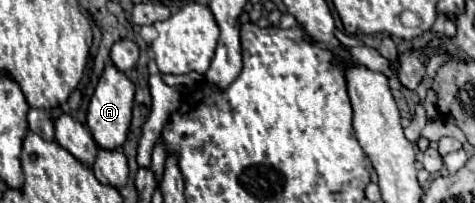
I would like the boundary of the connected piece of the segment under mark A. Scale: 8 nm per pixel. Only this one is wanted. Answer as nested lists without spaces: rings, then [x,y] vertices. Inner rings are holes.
[[[113,63],[105,65],[103,75],[99,77],[99,83],[91,95],[89,109],[87,109],[87,127],[97,141],[99,147],[107,149],[117,149],[125,143],[129,123],[131,123],[131,107],[133,107],[133,95],[135,95],[135,85],[133,81],[119,71]]]

